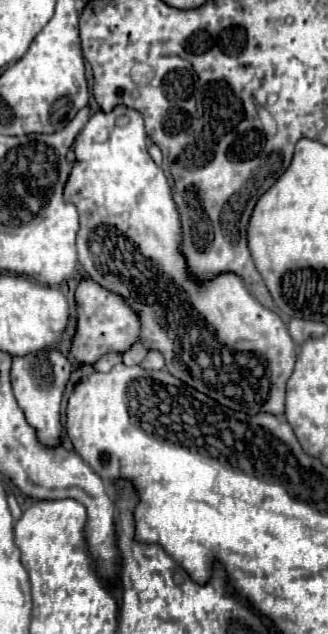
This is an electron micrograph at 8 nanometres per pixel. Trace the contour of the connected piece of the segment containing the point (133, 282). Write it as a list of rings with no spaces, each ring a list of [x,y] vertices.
[[[115,106],[111,112],[95,112],[91,114],[89,122],[83,126],[83,130],[77,134],[75,138],[75,156],[77,156],[77,162],[75,166],[71,168],[71,174],[69,174],[69,180],[65,184],[65,200],[67,202],[73,202],[79,210],[79,216],[81,216],[81,230],[77,232],[77,252],[79,252],[79,262],[81,266],[85,268],[85,272],[95,280],[99,282],[101,286],[105,286],[107,290],[113,290],[121,296],[125,296],[125,300],[135,308],[139,310],[141,314],[141,320],[143,320],[143,328],[141,328],[141,338],[137,344],[133,344],[133,348],[129,352],[123,354],[123,364],[127,366],[135,366],[135,364],[141,364],[141,360],[145,358],[145,354],[149,350],[159,350],[163,356],[165,356],[165,364],[167,364],[167,370],[175,376],[175,378],[181,378],[185,384],[193,386],[195,390],[211,396],[213,400],[217,400],[221,406],[225,408],[231,408],[231,410],[239,410],[239,412],[245,412],[245,414],[273,414],[273,416],[281,416],[285,412],[285,384],[289,380],[289,374],[293,374],[293,366],[295,366],[295,358],[297,358],[297,348],[287,332],[287,326],[285,322],[271,310],[263,308],[253,296],[251,292],[247,290],[247,286],[243,284],[243,280],[235,274],[221,274],[217,276],[215,280],[211,282],[205,282],[205,284],[195,284],[189,280],[189,274],[187,274],[187,266],[185,266],[185,258],[181,256],[179,252],[179,242],[181,242],[181,224],[179,224],[179,212],[175,208],[175,202],[171,198],[171,188],[169,188],[169,182],[165,178],[165,172],[151,160],[149,152],[147,152],[147,134],[145,134],[145,124],[143,124],[143,116],[133,110],[133,108],[127,108],[127,106]]]

